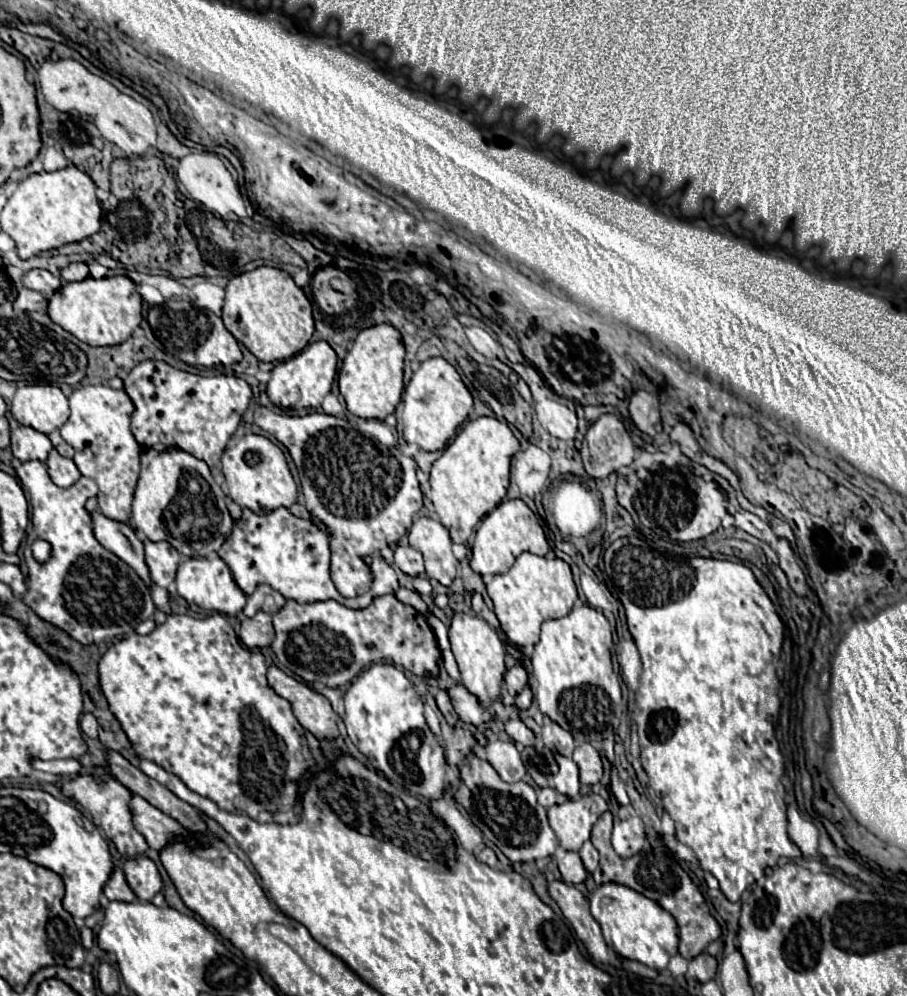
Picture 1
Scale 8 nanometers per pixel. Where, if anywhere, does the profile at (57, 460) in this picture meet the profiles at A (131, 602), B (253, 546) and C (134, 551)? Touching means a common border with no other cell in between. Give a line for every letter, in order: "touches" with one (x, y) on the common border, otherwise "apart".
A: touches (56, 483)
B: apart
C: apart

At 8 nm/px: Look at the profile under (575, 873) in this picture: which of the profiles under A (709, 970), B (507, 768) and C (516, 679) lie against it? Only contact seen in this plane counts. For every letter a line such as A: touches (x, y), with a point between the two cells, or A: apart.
A: apart
B: apart
C: apart

